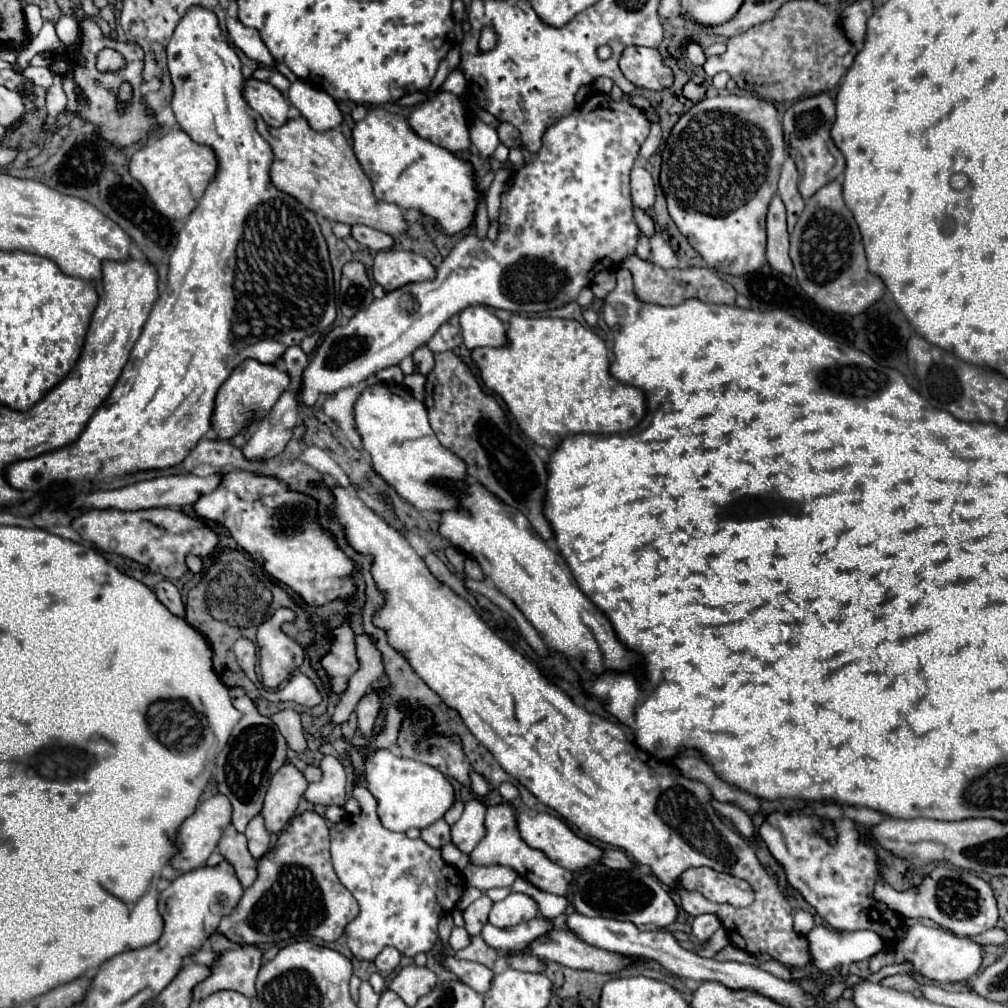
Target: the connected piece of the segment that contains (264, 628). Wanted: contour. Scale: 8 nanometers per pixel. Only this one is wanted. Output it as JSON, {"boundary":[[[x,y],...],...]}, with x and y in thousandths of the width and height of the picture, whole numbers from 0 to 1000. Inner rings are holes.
{"boundary":[[[272,611],[256,623],[260,679],[264,683],[276,683],[302,653],[302,645],[278,625],[278,619],[280,615]]]}

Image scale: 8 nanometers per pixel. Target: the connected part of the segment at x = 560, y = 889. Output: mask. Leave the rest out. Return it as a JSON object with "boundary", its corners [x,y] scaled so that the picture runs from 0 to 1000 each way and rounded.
{"boundary":[[[506,798],[484,800],[482,802],[482,812],[480,812],[480,821],[482,821],[480,831],[466,845],[466,857],[474,857],[474,859],[482,859],[482,857],[506,859],[520,873],[524,873],[526,877],[530,877],[534,883],[540,883],[540,885],[546,885],[546,887],[554,887],[554,889],[560,889],[563,885],[563,879],[567,875],[567,865],[562,863],[562,861],[558,861],[558,859],[554,859],[552,855],[544,853],[536,843],[526,841],[516,831],[514,819],[512,819],[512,812],[510,812],[510,802]]]}

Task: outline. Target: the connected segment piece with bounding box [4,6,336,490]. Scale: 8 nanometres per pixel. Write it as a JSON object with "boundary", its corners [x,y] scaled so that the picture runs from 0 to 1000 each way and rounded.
{"boundary":[[[198,6],[188,8],[175,26],[165,50],[173,83],[169,101],[173,115],[192,141],[212,147],[216,171],[194,208],[177,230],[177,242],[169,254],[165,288],[155,298],[141,333],[131,345],[129,357],[109,393],[99,401],[91,417],[87,417],[75,438],[56,448],[10,460],[4,472],[16,486],[42,486],[56,478],[93,478],[107,472],[163,466],[179,460],[208,427],[214,389],[242,355],[272,361],[286,343],[298,341],[300,335],[323,327],[333,315],[329,264],[313,212],[270,183],[268,165],[272,153],[268,143],[256,133],[252,117],[246,113],[246,103],[240,93],[240,63],[236,54],[220,38],[214,14]]]}

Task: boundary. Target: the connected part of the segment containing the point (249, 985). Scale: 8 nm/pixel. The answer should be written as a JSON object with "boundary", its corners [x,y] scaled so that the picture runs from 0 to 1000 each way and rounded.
{"boundary":[[[234,938],[218,944],[208,958],[208,968],[190,982],[192,994],[216,982],[234,982],[246,990],[254,988],[252,974],[258,958],[260,946],[254,938]]]}

